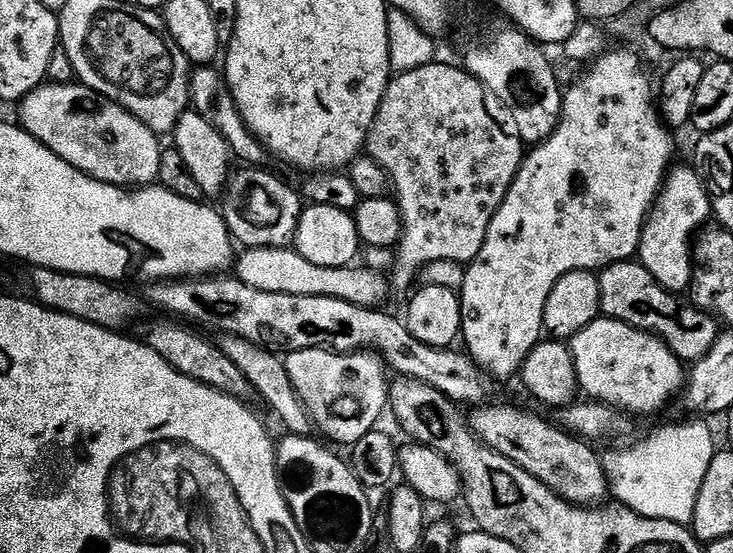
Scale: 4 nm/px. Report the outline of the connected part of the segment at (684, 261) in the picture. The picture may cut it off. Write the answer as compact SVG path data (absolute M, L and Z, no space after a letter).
M692 166L673 167L665 179L660 195L652 205L647 222L644 223L638 253L639 263L643 264L646 270L650 270L656 282L668 292L684 294L689 291L692 283L694 237L709 223L707 220L710 220L711 216L712 199L708 197L699 172Z

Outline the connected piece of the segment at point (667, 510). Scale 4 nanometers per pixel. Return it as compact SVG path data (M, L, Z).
M668 424L617 456L605 455L602 463L611 495L616 495L623 507L646 518L688 526L706 470L717 451L716 440L706 425Z

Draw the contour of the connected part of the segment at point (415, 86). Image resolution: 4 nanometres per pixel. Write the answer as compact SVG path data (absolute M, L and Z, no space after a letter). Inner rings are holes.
M427 64L413 72L399 73L384 91L378 114L368 129L367 155L375 160L378 167L383 168L390 188L396 191L394 203L402 227L394 249L396 265L392 268L390 284L395 291L397 288L405 293L413 287L411 284L416 280L416 271L427 264L471 264L486 242L488 221L494 218L502 206L522 159L521 141L511 140L488 113L484 85L479 84L463 67L436 67ZM436 220L456 221L452 228L444 228L439 232Z

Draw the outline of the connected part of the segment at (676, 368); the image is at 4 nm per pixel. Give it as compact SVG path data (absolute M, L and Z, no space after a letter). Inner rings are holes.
M598 318L590 322L577 336L570 341L572 349L573 370L576 382L581 393L584 392L589 401L608 405L625 414L636 416L652 416L656 412L656 404L668 404L672 395L679 393L686 384L686 372L682 361L668 349L667 344L658 336L650 332L642 332L623 324L620 320Z

